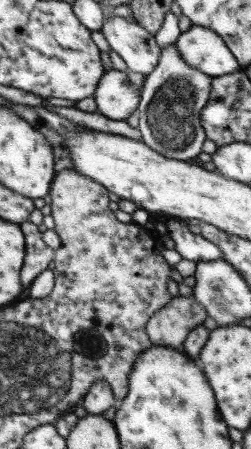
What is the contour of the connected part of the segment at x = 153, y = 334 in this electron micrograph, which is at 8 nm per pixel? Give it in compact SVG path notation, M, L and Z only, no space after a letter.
M172 297L146 324L152 346L180 349L189 332L207 320L207 313L194 297Z

